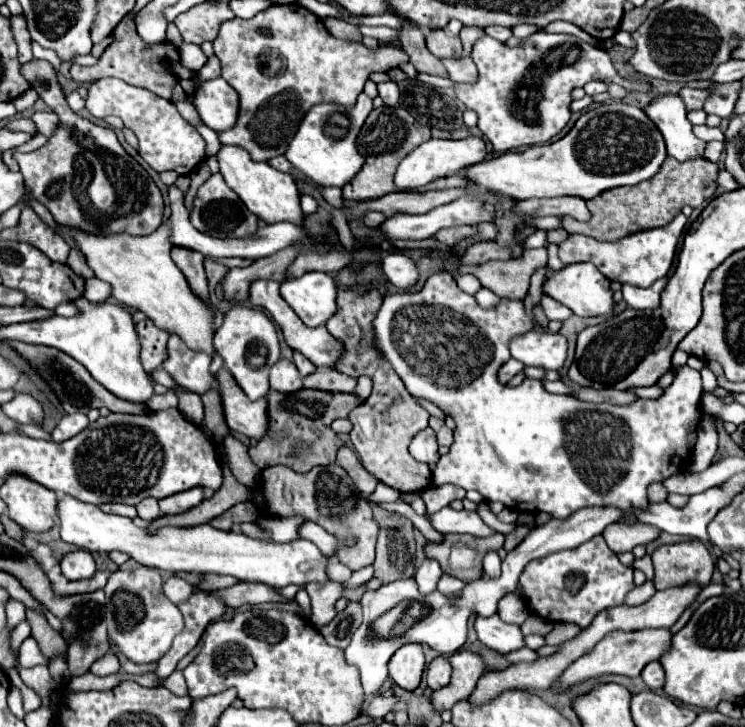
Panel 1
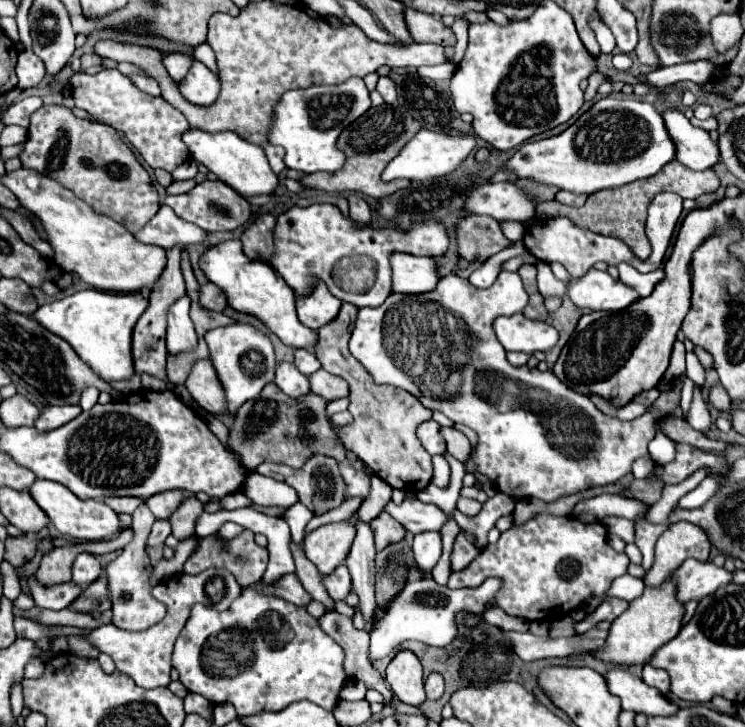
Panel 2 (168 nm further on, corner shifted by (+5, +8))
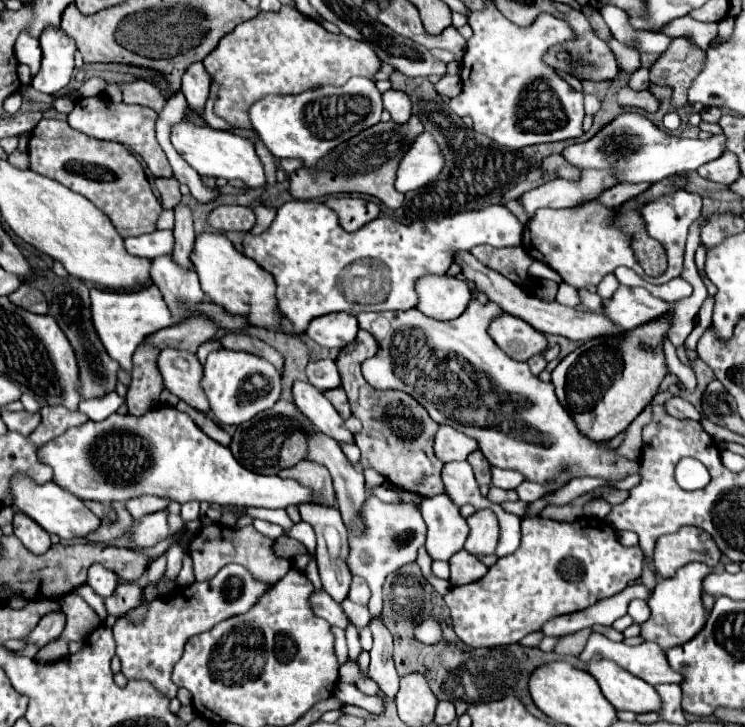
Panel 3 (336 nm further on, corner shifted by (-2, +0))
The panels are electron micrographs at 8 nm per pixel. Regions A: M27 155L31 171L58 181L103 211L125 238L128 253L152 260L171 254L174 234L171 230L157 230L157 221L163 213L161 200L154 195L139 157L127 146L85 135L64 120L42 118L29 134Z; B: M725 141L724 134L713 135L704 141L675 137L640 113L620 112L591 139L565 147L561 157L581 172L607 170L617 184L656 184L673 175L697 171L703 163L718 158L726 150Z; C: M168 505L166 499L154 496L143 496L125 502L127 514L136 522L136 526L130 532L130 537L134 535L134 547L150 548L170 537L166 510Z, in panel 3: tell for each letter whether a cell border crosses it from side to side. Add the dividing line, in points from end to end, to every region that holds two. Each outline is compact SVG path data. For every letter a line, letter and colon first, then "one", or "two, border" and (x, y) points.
A: two, border (156, 230), (140, 234), (125, 238)
B: one
C: two, border (165, 509), (161, 508), (150, 512), (136, 523)

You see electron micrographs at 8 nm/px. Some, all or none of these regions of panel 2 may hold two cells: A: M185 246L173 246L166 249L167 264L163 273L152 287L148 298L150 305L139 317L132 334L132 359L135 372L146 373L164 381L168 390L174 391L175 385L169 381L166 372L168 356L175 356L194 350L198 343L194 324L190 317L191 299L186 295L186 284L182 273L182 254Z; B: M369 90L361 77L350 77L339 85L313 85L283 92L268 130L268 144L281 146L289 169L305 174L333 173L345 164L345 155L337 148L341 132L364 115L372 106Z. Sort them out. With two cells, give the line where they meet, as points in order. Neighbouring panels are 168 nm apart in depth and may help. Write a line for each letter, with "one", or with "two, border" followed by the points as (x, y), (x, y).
A: two, border (185, 295), (183, 294), (179, 297), (168, 308), (166, 313), (165, 347), (169, 354)
B: one

